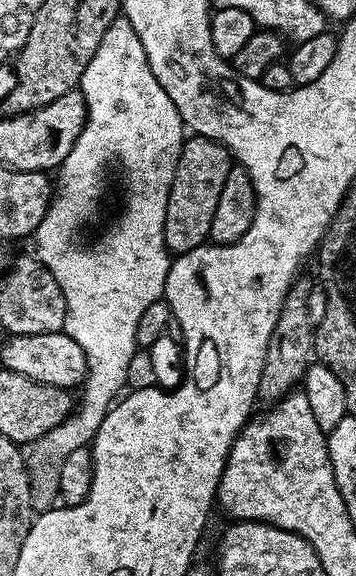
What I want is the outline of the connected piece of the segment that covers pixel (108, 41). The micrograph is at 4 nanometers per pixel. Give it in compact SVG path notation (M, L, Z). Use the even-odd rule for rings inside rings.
M116 18L109 30L105 30L97 54L89 66L85 66L85 74L79 79L78 91L82 92L87 103L87 121L77 142L73 142L73 150L69 150L69 158L65 158L58 169L60 188L58 184L50 208L33 234L33 252L51 271L53 278L57 278L57 286L61 286L61 294L65 294L63 331L81 346L88 370L81 385L83 397L80 400L78 397L77 407L71 416L61 422L61 426L49 430L49 434L41 434L41 438L30 445L27 471L33 489L31 507L36 513L46 512L60 499L59 471L65 458L69 458L73 450L90 445L101 422L105 422L108 412L127 388L129 362L139 348L137 326L141 323L141 314L145 314L153 302L164 299L165 282L173 259L165 246L165 210L177 158L185 139L181 114L177 114L177 106L173 106L169 94L161 90L161 82L153 76L145 50L137 34L133 34L133 26L129 26L125 19ZM114 160L123 167L123 176L127 179L127 205L123 208L123 217L92 248L82 248L75 244L75 235L83 220L94 214L99 204L99 191L103 188L103 175Z

